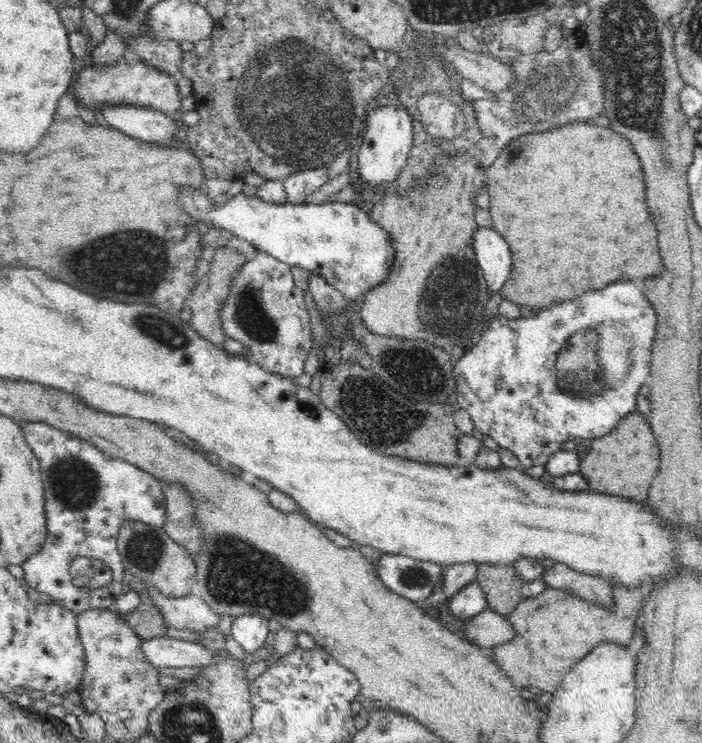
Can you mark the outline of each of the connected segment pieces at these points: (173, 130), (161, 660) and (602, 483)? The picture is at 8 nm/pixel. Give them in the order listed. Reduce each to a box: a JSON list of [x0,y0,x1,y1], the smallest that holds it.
[[100,104,180,144],[141,637,219,668],[579,410,661,502]]

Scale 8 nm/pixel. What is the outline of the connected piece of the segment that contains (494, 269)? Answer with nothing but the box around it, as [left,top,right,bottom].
[471,227,512,293]

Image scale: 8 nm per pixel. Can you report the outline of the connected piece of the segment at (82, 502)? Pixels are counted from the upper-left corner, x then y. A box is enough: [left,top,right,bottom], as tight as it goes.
[21,422,166,615]

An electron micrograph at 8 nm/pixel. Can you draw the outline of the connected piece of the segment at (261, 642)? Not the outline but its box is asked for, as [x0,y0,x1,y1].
[232,614,269,657]

